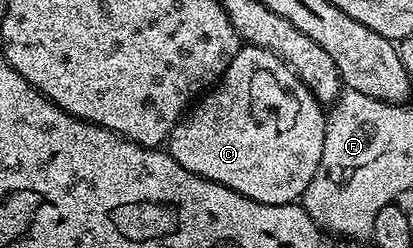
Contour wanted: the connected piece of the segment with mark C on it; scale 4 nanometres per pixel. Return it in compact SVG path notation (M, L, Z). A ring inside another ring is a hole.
M242 44L237 50L235 59L227 67L220 81L208 90L204 99L198 100L178 121L177 126L171 131L167 142L167 152L179 163L179 167L187 167L195 175L199 175L208 181L219 183L247 199L255 199L255 203L271 203L272 205L291 205L300 202L304 198L307 187L323 159L323 143L325 142L326 110L321 102L315 99L313 92L302 83L301 78L282 61L279 55L275 55L270 49L264 49L258 45Z

